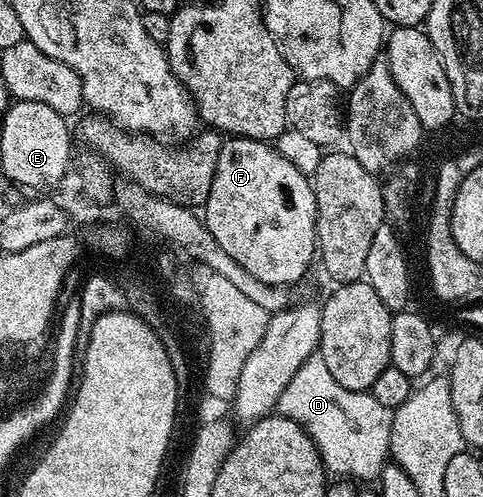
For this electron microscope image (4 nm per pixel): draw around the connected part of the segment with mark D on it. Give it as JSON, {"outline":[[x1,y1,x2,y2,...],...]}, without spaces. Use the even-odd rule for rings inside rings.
{"outline":[[317,353,310,355,304,361,304,365,300,365,300,369,296,369,296,377,292,377,292,381,288,381,288,385,280,393,276,411,285,419,299,423,309,433,310,440,322,454,323,467,331,476,353,477,355,480,377,480,381,476,382,470,386,468,390,459,393,410,380,405,380,401,376,401,376,397,372,397,369,391,344,389,344,385,339,385,336,377,332,377,332,372,328,369,328,365,324,365,321,355]]}

